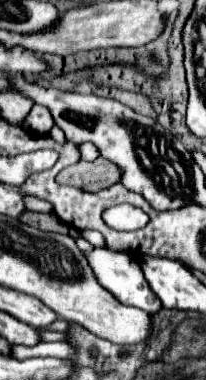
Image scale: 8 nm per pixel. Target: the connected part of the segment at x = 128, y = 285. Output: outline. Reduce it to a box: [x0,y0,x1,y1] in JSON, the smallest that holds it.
[86,249,162,315]

